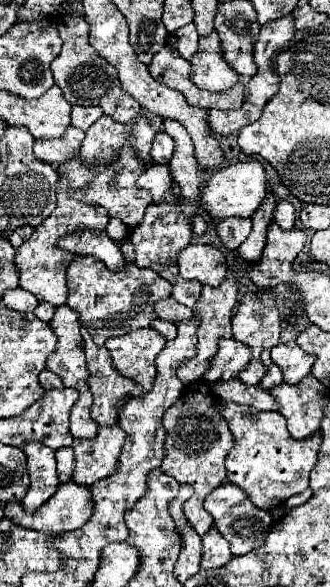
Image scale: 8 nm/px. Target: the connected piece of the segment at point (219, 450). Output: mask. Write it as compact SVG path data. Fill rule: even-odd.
M196 380L184 388L178 402L164 412L162 424L166 428L162 468L178 478L178 482L190 484L194 488L194 496L188 498L182 508L190 526L194 526L194 530L204 536L214 526L214 518L204 510L202 502L214 488L226 482L224 458L230 452L234 438L228 430L226 418L220 414L218 398L212 394L208 382L204 380Z

